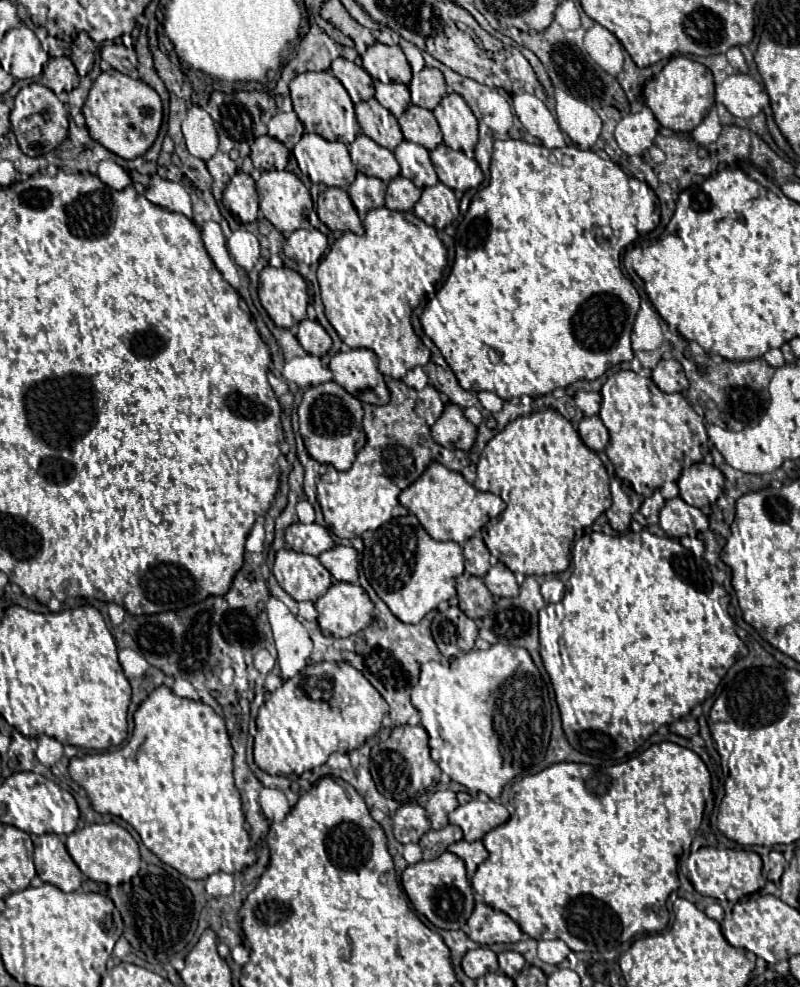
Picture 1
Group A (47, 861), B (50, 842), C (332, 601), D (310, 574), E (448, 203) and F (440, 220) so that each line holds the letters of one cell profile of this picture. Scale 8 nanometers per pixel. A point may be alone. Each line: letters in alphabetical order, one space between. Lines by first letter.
A B
C
D
E F

